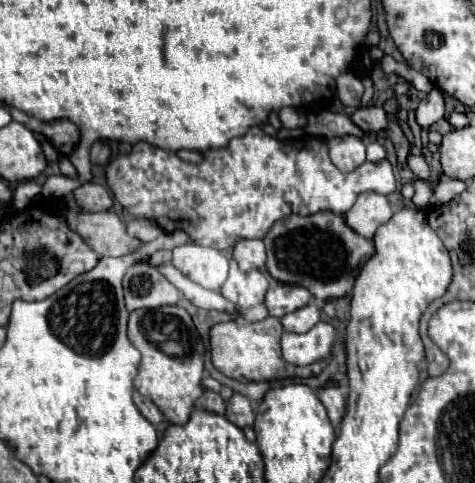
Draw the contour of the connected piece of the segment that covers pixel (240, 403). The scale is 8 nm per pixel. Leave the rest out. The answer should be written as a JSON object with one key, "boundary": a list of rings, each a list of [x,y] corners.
{"boundary":[[[233,393],[233,397],[227,403],[225,417],[241,429],[247,427],[247,425],[253,425],[255,413],[253,413],[253,407],[251,407],[251,401],[241,393]]]}

